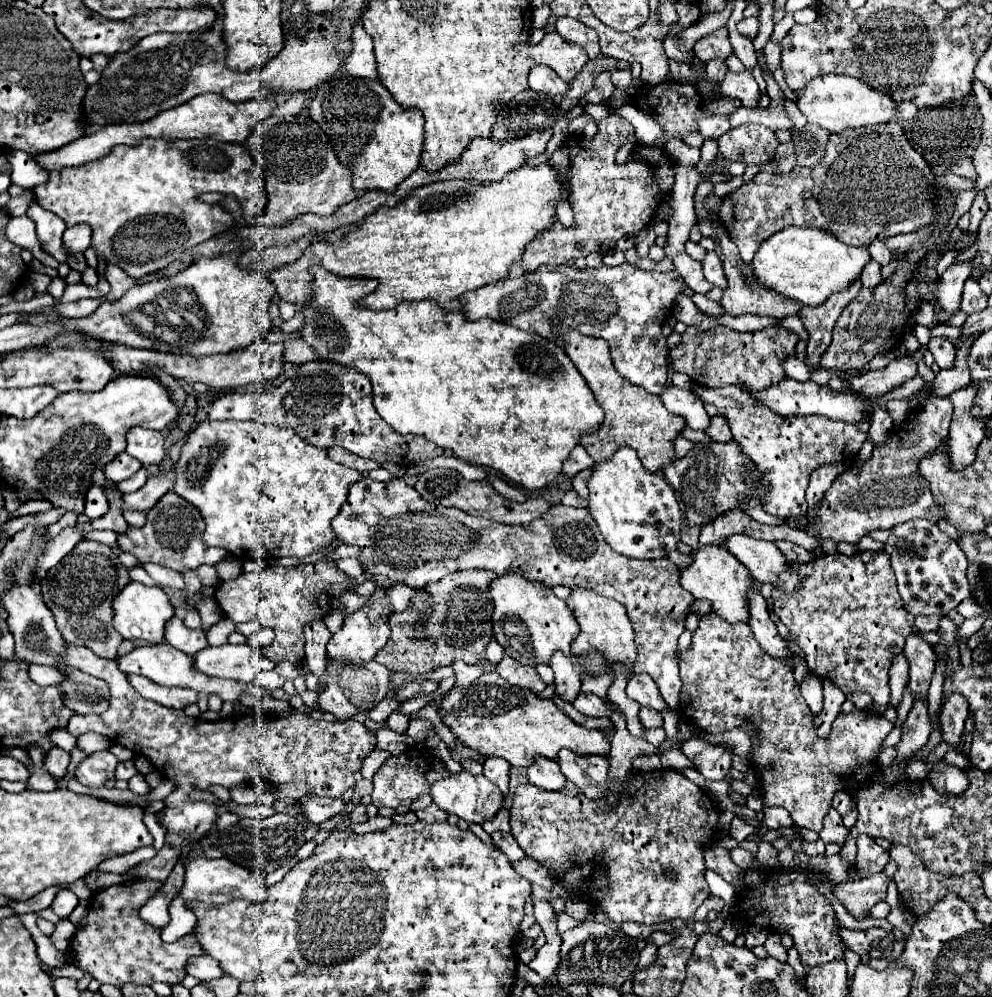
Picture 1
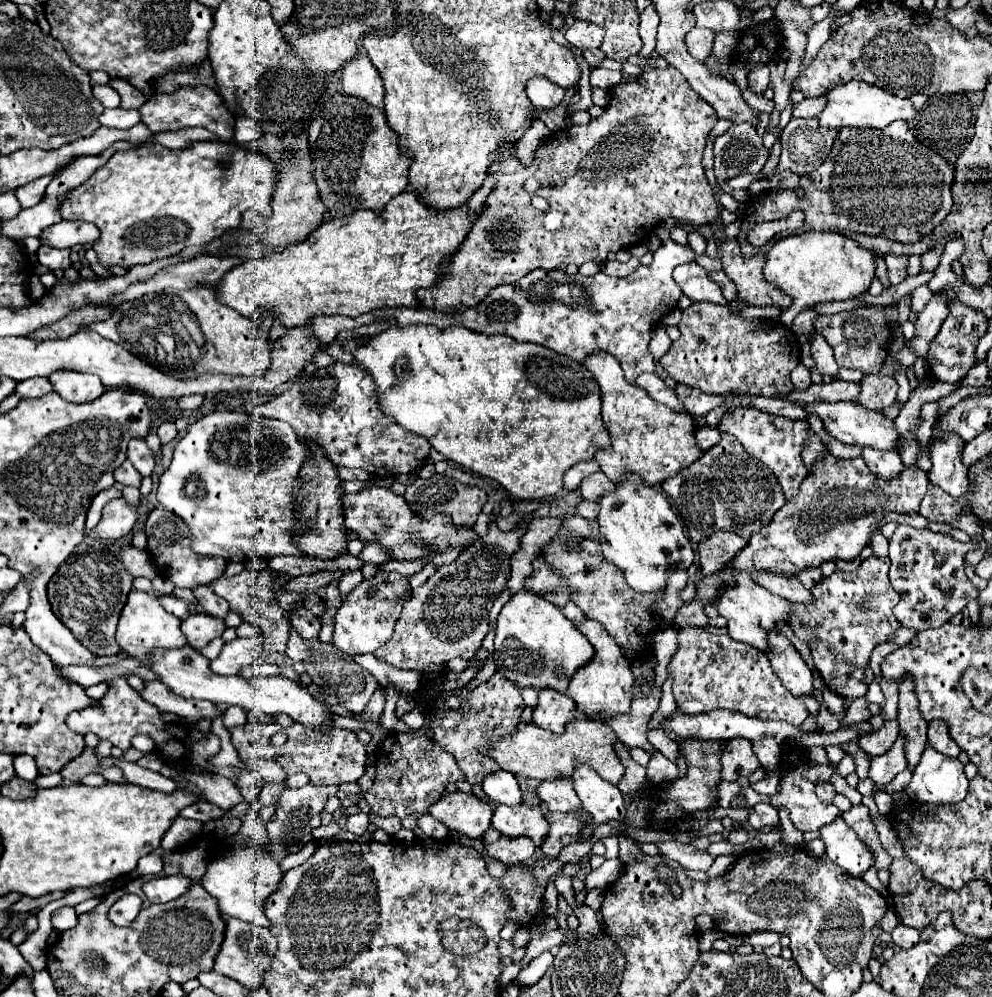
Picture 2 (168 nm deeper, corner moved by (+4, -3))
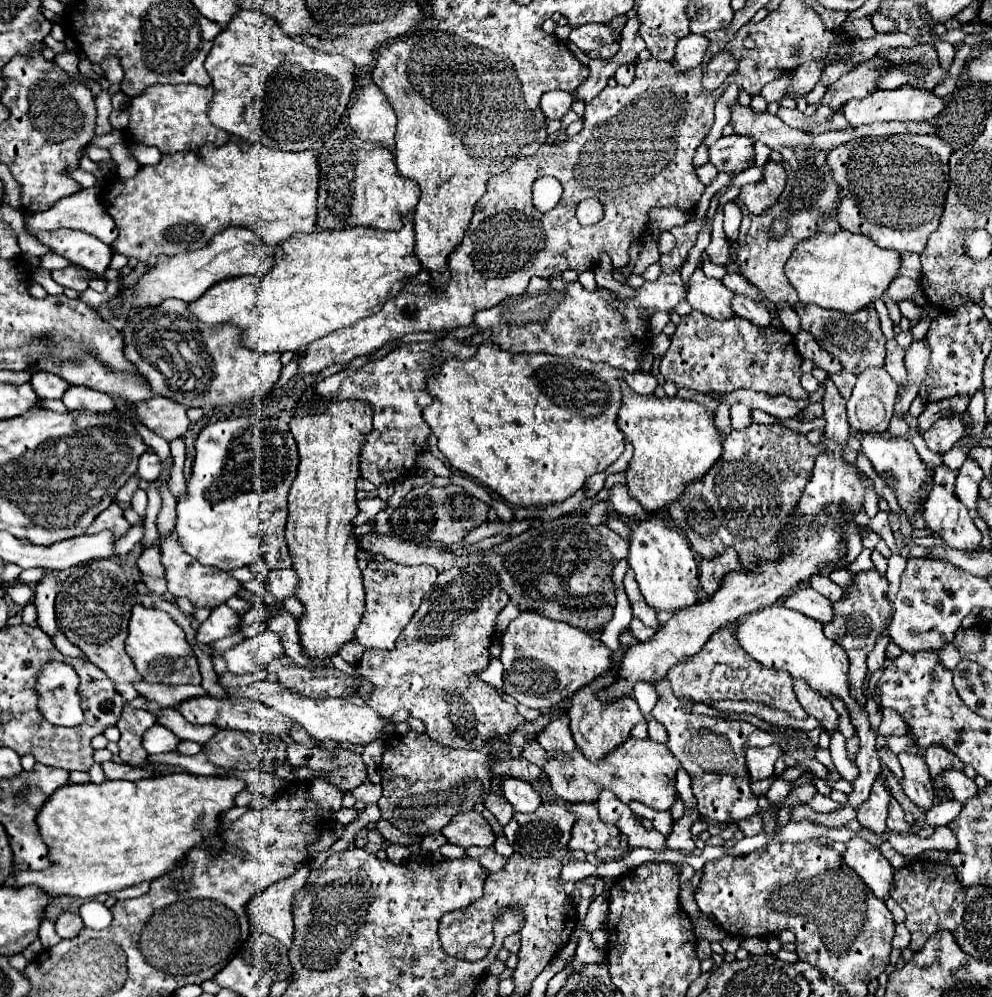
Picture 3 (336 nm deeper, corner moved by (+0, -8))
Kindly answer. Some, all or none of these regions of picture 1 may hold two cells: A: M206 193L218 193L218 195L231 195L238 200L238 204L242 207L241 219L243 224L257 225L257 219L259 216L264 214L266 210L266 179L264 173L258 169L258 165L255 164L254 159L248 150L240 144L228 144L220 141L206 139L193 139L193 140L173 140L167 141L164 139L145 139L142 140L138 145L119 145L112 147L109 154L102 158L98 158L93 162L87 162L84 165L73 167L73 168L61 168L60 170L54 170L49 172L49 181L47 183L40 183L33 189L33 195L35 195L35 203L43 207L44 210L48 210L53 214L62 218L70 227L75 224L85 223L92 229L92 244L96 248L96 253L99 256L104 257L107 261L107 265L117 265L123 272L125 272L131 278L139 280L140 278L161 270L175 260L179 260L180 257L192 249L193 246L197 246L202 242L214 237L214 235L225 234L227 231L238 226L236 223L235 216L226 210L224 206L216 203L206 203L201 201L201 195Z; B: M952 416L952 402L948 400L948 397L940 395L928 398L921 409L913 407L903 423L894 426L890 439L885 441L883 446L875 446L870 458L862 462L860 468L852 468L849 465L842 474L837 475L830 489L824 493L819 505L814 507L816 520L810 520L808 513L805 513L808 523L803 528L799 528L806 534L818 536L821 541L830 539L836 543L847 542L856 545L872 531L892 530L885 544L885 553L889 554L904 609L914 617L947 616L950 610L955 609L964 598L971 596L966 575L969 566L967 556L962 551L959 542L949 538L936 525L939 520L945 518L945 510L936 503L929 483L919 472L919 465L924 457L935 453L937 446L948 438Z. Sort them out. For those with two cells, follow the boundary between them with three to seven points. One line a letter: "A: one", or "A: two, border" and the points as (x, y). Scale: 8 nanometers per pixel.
A: one
B: two, border (935, 523), (924, 518), (914, 518), (894, 525), (890, 529)

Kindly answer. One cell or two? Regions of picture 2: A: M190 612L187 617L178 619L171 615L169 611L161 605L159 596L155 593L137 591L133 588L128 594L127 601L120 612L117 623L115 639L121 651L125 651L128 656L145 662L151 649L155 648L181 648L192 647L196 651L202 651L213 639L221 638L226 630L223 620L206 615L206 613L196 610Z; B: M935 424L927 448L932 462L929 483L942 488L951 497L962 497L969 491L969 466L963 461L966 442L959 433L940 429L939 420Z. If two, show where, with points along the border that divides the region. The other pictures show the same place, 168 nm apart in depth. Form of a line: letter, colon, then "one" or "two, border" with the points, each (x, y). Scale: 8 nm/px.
A: two, border (181, 620), (180, 629), (185, 636), (187, 645)
B: one

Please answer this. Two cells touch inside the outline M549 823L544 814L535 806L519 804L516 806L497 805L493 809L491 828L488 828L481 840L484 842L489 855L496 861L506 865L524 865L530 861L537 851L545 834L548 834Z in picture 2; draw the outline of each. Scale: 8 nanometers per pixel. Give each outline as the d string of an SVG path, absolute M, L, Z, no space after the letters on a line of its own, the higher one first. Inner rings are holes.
M519 804L516 806L497 805L493 809L491 829L500 831L505 836L528 836L539 846L548 834L549 823L544 814L535 806Z
M491 828L486 830L481 840L489 855L506 865L524 865L537 851L532 838L524 835L509 837Z

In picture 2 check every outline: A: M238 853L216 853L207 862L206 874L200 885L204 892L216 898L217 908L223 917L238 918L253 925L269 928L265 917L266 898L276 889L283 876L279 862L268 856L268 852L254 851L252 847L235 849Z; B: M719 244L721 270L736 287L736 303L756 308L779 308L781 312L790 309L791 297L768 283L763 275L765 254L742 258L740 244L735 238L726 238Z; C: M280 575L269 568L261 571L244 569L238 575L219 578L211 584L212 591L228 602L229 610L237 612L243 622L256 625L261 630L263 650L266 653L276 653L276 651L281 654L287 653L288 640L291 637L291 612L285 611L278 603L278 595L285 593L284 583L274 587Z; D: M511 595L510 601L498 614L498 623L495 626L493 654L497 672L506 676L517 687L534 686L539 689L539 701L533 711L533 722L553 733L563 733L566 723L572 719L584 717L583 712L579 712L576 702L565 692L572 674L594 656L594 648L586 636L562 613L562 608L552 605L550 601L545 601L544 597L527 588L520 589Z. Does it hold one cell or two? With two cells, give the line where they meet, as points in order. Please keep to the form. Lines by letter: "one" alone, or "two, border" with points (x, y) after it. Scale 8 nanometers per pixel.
A: one
B: one
C: one
D: two, border (539, 690), (544, 686), (550, 686), (564, 693)

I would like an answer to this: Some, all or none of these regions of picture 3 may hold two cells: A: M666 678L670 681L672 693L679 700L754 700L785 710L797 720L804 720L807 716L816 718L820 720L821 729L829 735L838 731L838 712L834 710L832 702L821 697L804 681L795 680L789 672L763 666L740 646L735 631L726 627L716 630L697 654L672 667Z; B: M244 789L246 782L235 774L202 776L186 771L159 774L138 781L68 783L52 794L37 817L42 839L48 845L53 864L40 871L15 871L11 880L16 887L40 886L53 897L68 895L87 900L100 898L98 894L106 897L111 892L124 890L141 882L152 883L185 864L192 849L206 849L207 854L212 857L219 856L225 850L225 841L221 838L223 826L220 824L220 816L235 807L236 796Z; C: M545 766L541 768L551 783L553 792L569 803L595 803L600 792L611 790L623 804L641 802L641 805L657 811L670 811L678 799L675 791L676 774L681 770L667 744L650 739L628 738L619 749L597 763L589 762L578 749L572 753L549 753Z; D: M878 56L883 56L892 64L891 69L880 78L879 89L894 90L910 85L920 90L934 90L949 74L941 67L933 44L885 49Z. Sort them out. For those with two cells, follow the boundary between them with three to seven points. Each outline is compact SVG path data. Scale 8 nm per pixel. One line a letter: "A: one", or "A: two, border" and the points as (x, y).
A: two, border (795, 680), (792, 684), (793, 690), (799, 704), (808, 715)
B: one
C: one
D: one

